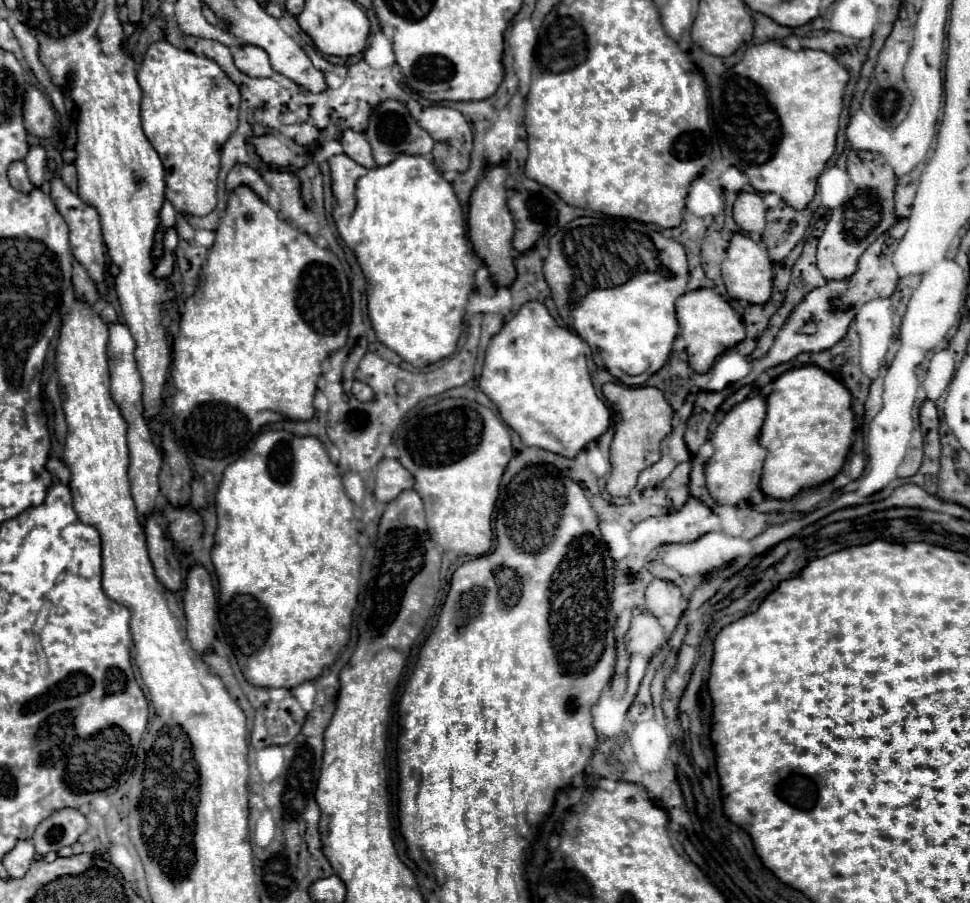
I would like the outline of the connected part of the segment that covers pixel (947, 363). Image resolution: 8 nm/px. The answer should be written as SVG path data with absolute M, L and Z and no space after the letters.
M940 350L930 358L928 364L928 372L924 378L924 388L926 388L926 396L930 400L938 400L942 396L942 392L948 388L952 376L954 376L954 356L950 354L950 350Z

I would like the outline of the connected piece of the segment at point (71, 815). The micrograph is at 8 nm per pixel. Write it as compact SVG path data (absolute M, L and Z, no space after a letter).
M62 808L56 810L52 816L42 820L32 836L36 852L48 854L58 852L62 846L70 846L78 840L82 832L86 832L88 820L80 810L74 808Z

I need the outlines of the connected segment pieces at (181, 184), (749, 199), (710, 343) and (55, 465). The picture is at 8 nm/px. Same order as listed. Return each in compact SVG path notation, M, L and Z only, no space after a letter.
M154 42L144 54L138 70L138 84L142 88L142 130L158 152L164 166L166 198L180 214L206 216L216 208L216 178L220 172L220 152L232 132L238 128L240 88L230 76L210 58L180 50L170 42Z
M740 192L734 202L734 220L744 232L762 232L766 226L766 206L762 196Z
M700 288L680 296L676 300L676 314L680 324L680 336L686 340L690 368L698 374L706 374L722 352L734 348L746 338L742 318L734 312L734 308L722 296L718 296L710 288Z
M50 458L48 464L46 464L46 468L48 468L50 474L56 476L62 484L68 484L68 482L70 482L70 470L68 470L68 466L66 466L62 460L58 460L58 458Z

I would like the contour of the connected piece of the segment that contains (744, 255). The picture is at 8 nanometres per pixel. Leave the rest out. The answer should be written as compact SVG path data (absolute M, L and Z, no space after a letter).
M734 234L728 246L728 254L722 262L722 280L732 300L746 300L748 304L764 304L772 294L772 262L768 250L762 244L756 244L744 234Z

